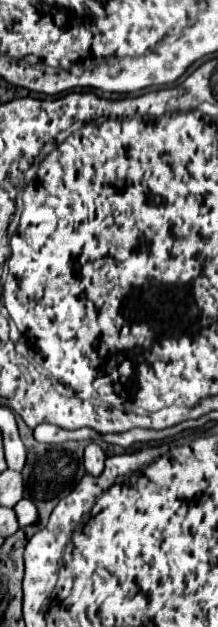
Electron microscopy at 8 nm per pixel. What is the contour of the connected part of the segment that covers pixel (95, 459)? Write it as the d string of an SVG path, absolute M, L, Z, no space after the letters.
M89 443L85 447L85 469L91 475L99 475L105 467L105 451L97 443Z

